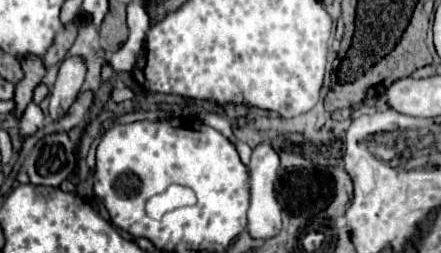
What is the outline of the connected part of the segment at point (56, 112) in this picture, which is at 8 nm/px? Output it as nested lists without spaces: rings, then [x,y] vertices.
[[[70,57],[64,59],[58,79],[54,83],[54,89],[50,93],[50,117],[52,119],[60,119],[70,105],[76,101],[80,87],[84,83],[84,75],[86,75],[86,65],[80,57]]]

